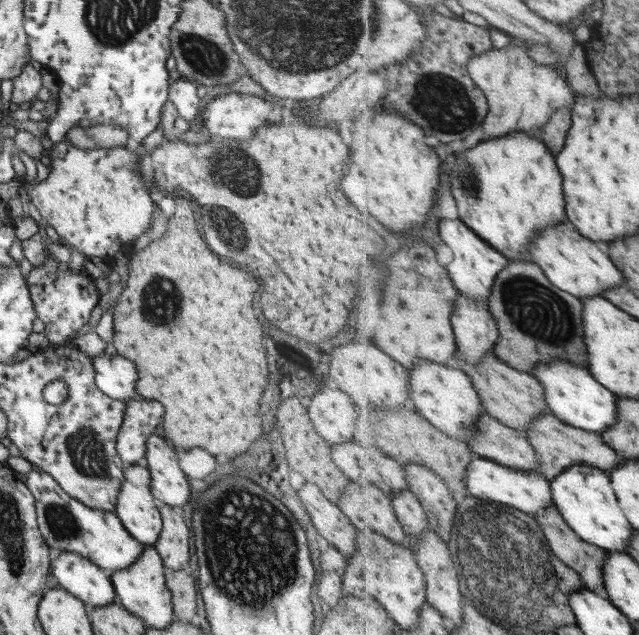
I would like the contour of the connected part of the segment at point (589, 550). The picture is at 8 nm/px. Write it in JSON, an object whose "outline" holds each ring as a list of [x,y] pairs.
{"outline":[[[556,506],[545,508],[541,514],[537,514],[537,520],[541,522],[541,526],[545,528],[547,542],[552,548],[555,556],[559,556],[565,564],[569,565],[575,572],[580,573],[584,580],[585,587],[593,592],[600,594],[602,597],[609,597],[609,593],[605,584],[605,562],[609,558],[609,552],[604,548],[599,548],[595,544],[585,542],[574,530],[560,513],[560,509]]]}

